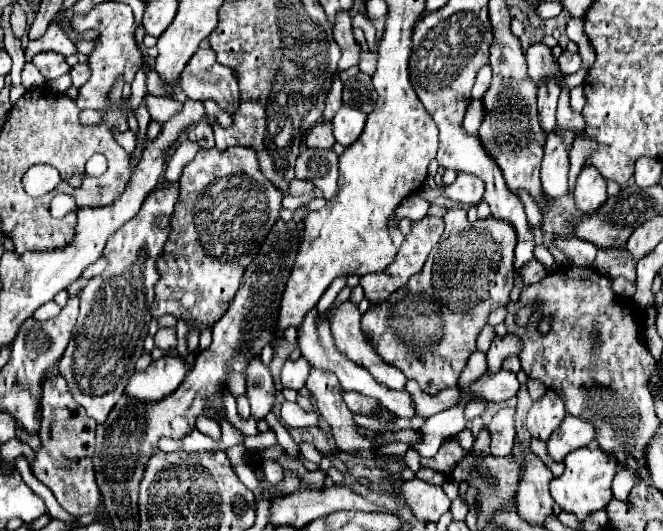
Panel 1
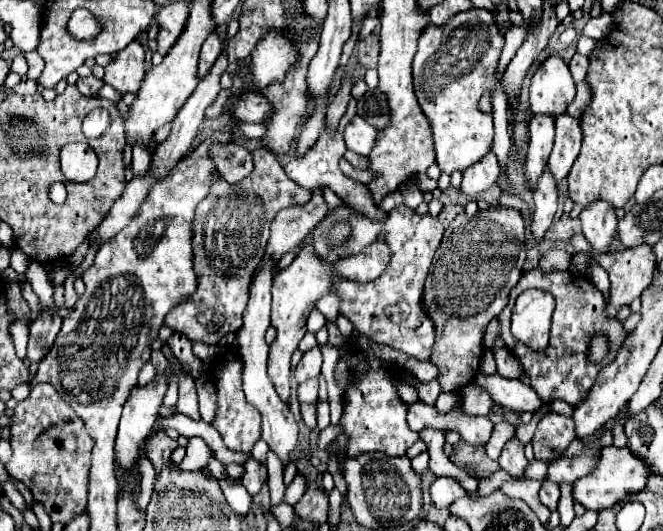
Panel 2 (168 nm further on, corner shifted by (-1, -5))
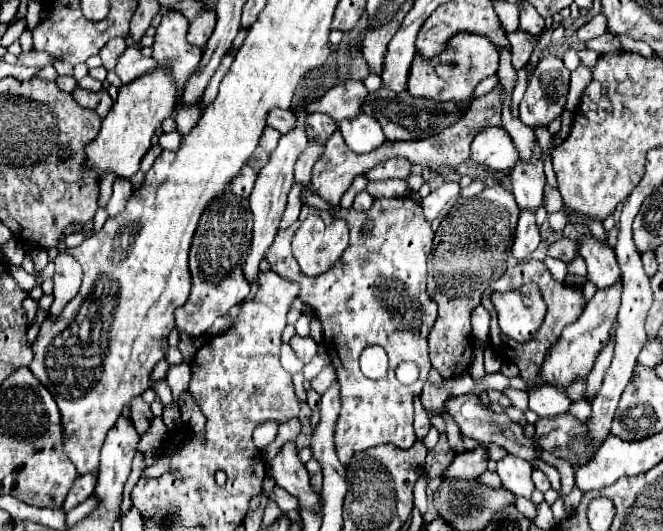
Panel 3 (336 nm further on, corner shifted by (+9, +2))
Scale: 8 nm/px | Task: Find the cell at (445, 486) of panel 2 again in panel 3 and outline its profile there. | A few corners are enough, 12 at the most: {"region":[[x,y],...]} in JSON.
{"region":[[488,448],[454,458],[444,478],[478,478],[488,468]]}

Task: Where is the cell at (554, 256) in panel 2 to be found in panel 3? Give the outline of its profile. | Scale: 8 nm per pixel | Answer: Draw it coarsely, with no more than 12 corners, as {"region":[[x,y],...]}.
{"region":[[560,238],[548,248],[548,256],[572,262],[578,242]]}

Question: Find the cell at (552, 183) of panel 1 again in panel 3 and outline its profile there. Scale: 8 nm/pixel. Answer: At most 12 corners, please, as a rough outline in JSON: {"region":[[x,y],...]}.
{"region":[[532,210],[520,214],[512,256],[526,258],[540,244]]}

